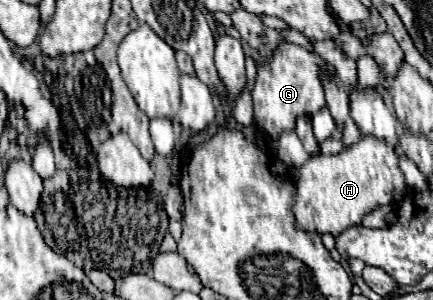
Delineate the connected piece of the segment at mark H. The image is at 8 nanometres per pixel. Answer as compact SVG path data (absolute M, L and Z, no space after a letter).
M372 135L364 137L360 143L352 145L346 151L340 151L338 155L316 155L310 157L298 171L294 177L294 185L296 185L296 193L294 193L294 203L292 203L292 215L296 221L296 227L302 231L316 231L318 235L334 235L338 237L342 231L346 231L348 227L360 225L362 217L372 211L376 205L391 205L395 198L404 193L407 187L404 186L403 173L399 167L399 160L394 153L394 149L386 143L380 141Z

